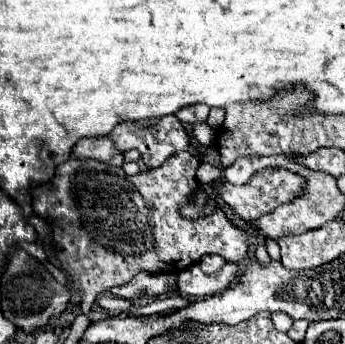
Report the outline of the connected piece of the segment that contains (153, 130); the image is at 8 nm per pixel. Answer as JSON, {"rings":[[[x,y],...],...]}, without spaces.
{"rings":[[[164,116],[162,120],[142,120],[138,124],[118,124],[118,128],[114,128],[110,132],[110,140],[114,142],[114,146],[120,152],[128,152],[128,150],[136,148],[140,152],[140,156],[142,156],[142,162],[148,168],[158,168],[160,164],[164,164],[178,150],[190,152],[198,160],[202,160],[204,154],[206,154],[206,148],[200,146],[192,138],[192,134],[188,132],[188,128],[184,124],[180,124],[180,120],[176,116]]]}

